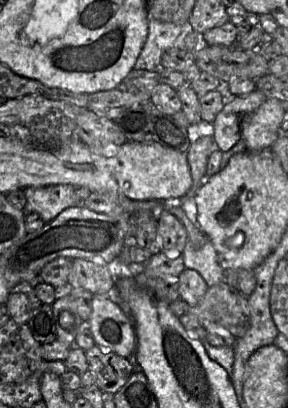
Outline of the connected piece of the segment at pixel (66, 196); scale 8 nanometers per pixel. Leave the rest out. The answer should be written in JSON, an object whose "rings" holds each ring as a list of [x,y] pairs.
{"rings":[[[69,184],[24,188],[27,198],[23,209],[25,216],[37,213],[47,224],[65,209],[76,206],[75,190],[76,187]]]}

